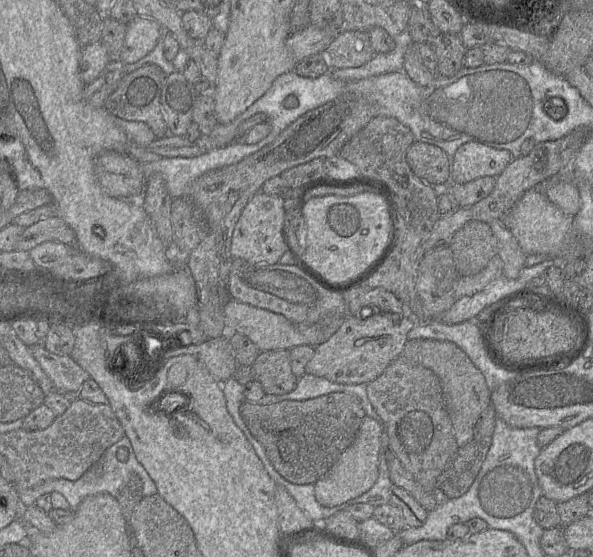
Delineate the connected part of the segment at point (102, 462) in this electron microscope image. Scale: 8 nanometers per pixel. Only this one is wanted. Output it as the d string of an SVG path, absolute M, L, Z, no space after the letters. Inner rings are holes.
M124 436L117 443L109 447L99 461L93 464L78 480L51 479L31 488L18 490L19 498L20 501L28 507L35 505L36 500L43 494L59 492L68 501L70 509L76 509L78 505L90 495L108 493L117 498L120 491L130 480L131 475L137 475L141 479L143 483L142 488L144 497L158 494L158 489L154 481L151 479L145 468L138 462L130 440ZM120 448L126 448L128 450L128 458L124 462L119 461L117 458L117 453Z

